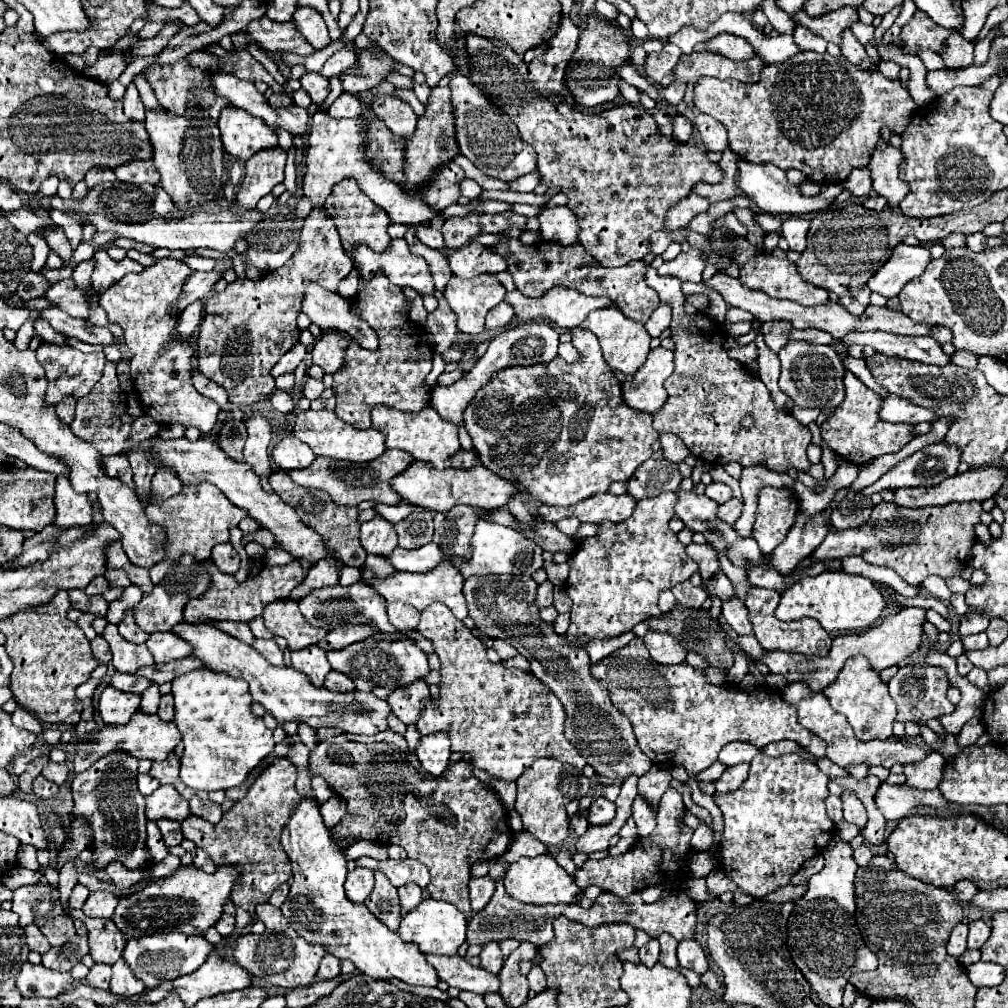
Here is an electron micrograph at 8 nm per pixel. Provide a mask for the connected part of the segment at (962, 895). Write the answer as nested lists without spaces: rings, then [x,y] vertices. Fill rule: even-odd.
[[[968,879],[958,881],[958,883],[954,885],[954,889],[952,889],[952,893],[956,895],[958,901],[970,901],[970,897],[972,897],[976,891],[978,891],[978,887],[976,887],[972,881],[968,881]]]

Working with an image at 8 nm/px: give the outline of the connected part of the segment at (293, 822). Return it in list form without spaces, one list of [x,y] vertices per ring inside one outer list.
[[[302,797],[298,801],[282,829],[282,847],[292,861],[294,883],[290,885],[290,893],[280,909],[288,919],[288,925],[300,937],[308,943],[324,945],[326,951],[338,959],[350,959],[372,979],[398,977],[408,985],[436,987],[438,977],[434,967],[414,943],[404,943],[398,933],[392,933],[384,923],[380,923],[366,905],[348,901],[344,893],[344,879],[348,873],[346,859],[342,851],[334,847],[332,835],[322,823],[320,803],[316,799]]]

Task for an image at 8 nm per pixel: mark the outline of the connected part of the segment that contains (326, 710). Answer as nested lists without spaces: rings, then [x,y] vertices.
[[[180,621],[172,627],[172,633],[182,637],[192,647],[192,657],[200,659],[206,667],[214,671],[230,673],[232,677],[244,679],[250,685],[250,697],[254,703],[260,703],[266,713],[270,713],[280,725],[286,721],[306,723],[314,729],[320,727],[338,727],[344,733],[354,735],[376,735],[388,729],[388,715],[392,713],[390,705],[384,699],[378,699],[370,691],[348,691],[334,693],[326,687],[310,685],[310,679],[304,673],[298,673],[292,667],[274,667],[270,665],[252,645],[246,645],[228,633],[206,623],[186,623]]]

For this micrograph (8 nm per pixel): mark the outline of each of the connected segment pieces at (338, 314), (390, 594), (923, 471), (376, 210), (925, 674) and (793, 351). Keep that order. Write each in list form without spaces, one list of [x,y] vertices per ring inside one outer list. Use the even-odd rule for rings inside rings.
[[[308,283],[304,289],[304,303],[302,311],[310,317],[312,323],[318,327],[332,331],[346,331],[350,337],[354,337],[362,347],[376,349],[378,337],[370,329],[370,325],[350,311],[350,301],[338,293],[326,291],[318,283]]]
[[[438,565],[438,569],[428,571],[428,573],[394,573],[382,581],[372,581],[372,573],[364,571],[366,581],[370,581],[370,585],[386,599],[386,601],[404,601],[412,607],[416,607],[418,611],[424,611],[428,605],[440,601],[444,605],[450,607],[450,611],[458,617],[464,619],[468,617],[468,605],[462,593],[462,575],[458,569],[454,569],[452,565]]]
[[[934,443],[928,445],[896,467],[892,467],[886,475],[882,475],[874,485],[866,487],[866,495],[878,493],[882,489],[898,489],[898,487],[930,487],[938,485],[946,477],[954,477],[958,469],[958,453],[950,453],[946,445]]]
[[[340,181],[338,185],[334,185],[330,197],[326,199],[324,203],[330,219],[334,221],[336,229],[338,229],[338,235],[340,235],[340,241],[342,241],[342,247],[346,251],[346,255],[354,255],[354,247],[356,245],[368,245],[372,251],[376,253],[384,253],[384,249],[390,245],[392,237],[388,235],[388,225],[390,225],[390,219],[386,215],[386,211],[382,207],[378,207],[372,199],[368,199],[356,185],[356,181]]]
[[[920,663],[904,665],[888,683],[890,697],[898,705],[898,721],[928,721],[954,711],[954,705],[944,697],[944,671],[940,667],[930,667]]]
[[[790,341],[786,349],[778,353],[782,363],[780,389],[792,397],[798,407],[804,403],[824,403],[822,411],[830,413],[844,401],[844,365],[838,353],[830,345],[818,345],[810,341]]]

